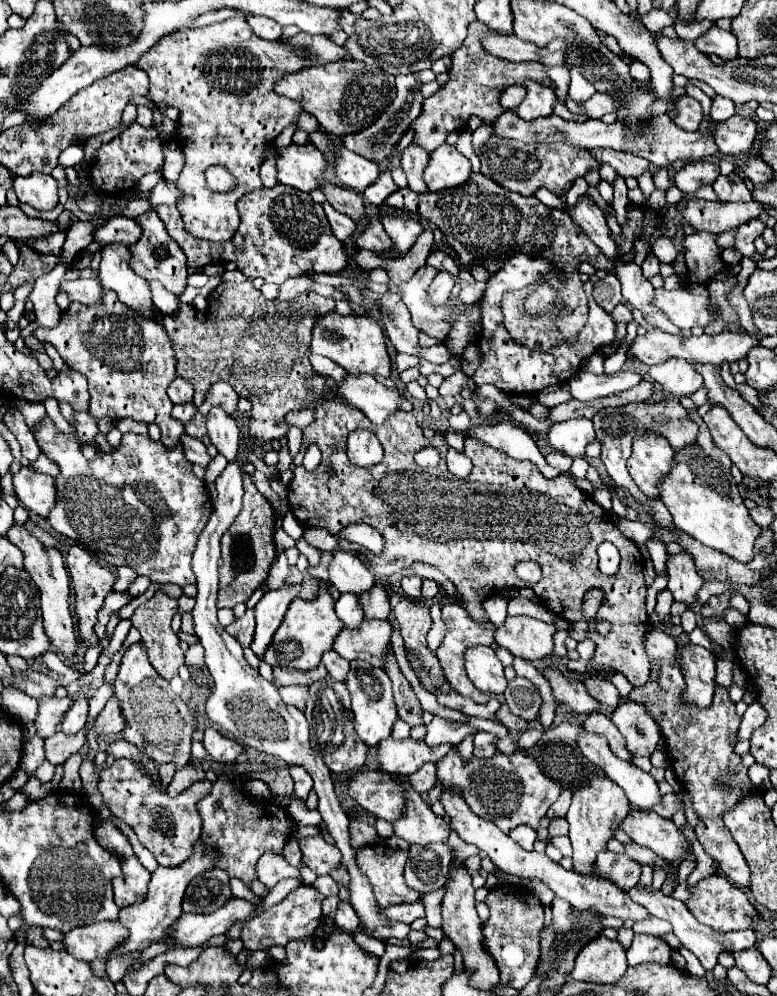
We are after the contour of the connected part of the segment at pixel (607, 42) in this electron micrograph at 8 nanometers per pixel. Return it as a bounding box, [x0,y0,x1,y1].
[597,30,622,55]

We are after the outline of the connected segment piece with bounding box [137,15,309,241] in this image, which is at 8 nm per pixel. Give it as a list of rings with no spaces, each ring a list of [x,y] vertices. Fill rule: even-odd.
[[[235,15],[223,23],[207,25],[201,29],[185,29],[167,35],[157,47],[149,49],[139,61],[141,67],[151,81],[149,87],[149,101],[153,103],[167,103],[171,107],[179,107],[181,115],[177,119],[177,141],[181,151],[185,153],[185,167],[177,179],[177,187],[185,193],[183,201],[177,203],[177,209],[183,215],[185,229],[199,239],[209,241],[227,241],[235,235],[239,227],[237,215],[237,199],[249,191],[263,187],[259,177],[259,167],[263,163],[265,149],[275,141],[275,137],[297,121],[299,113],[303,111],[299,103],[293,103],[287,97],[279,97],[273,91],[273,83],[293,71],[301,71],[309,53],[303,47],[285,45],[283,41],[265,41],[253,35],[253,29],[247,25],[245,17]],[[211,165],[223,165],[229,173],[235,175],[237,183],[227,193],[213,193],[207,189],[205,183],[205,169]]]

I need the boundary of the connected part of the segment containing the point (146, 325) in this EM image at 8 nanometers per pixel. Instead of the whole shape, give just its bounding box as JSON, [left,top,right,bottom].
[33,291,177,425]

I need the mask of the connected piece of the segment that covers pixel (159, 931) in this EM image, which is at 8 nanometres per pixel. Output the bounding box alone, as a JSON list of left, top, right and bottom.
[89,841,217,977]

